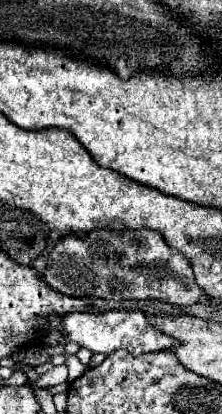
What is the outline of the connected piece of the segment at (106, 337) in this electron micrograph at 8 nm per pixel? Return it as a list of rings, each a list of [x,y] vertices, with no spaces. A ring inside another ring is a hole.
[[[111,310],[111,312],[71,312],[63,316],[63,336],[69,342],[77,342],[79,346],[91,350],[91,352],[101,352],[101,354],[111,354],[113,350],[127,350],[133,356],[139,356],[143,352],[159,352],[167,350],[171,346],[177,346],[177,342],[165,334],[161,334],[157,328],[153,328],[141,310]]]

